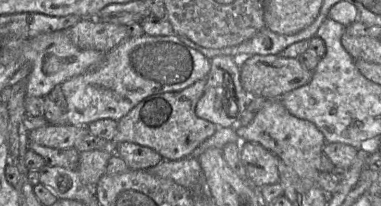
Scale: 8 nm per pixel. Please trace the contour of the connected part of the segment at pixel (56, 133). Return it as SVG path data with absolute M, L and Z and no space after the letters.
M72 124L46 126L29 131L30 143L57 149L74 148L75 144L90 133L87 126Z

